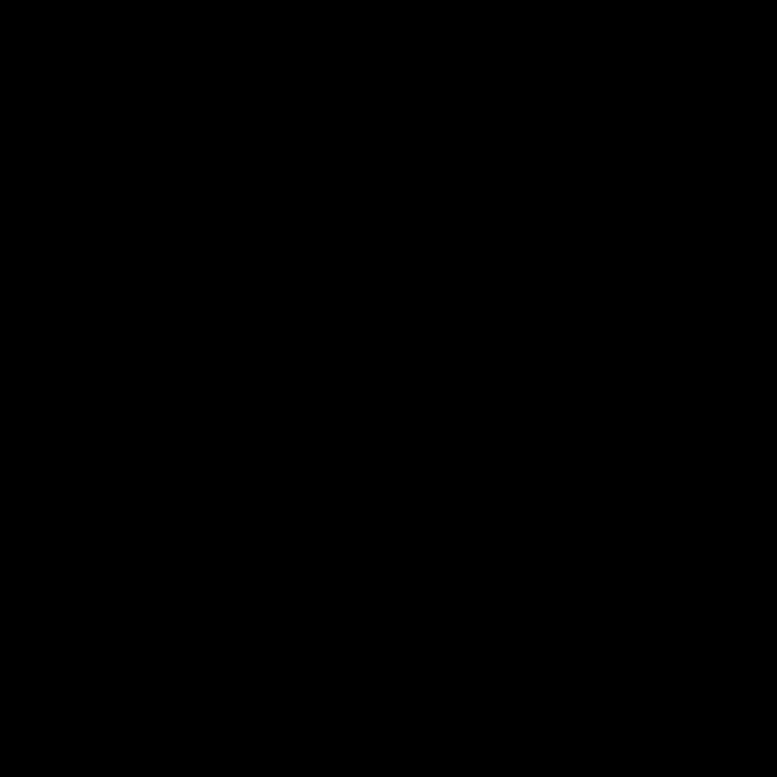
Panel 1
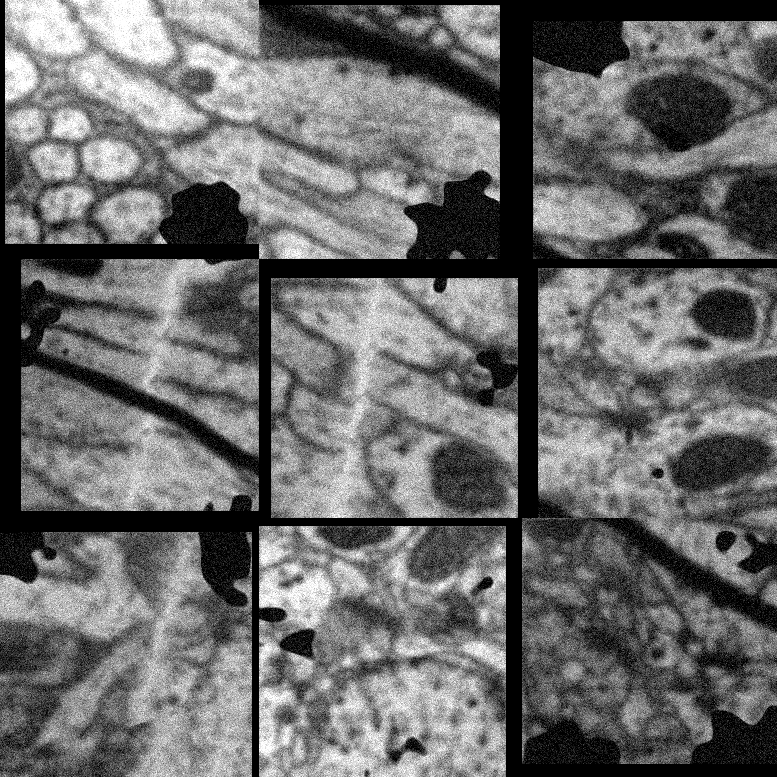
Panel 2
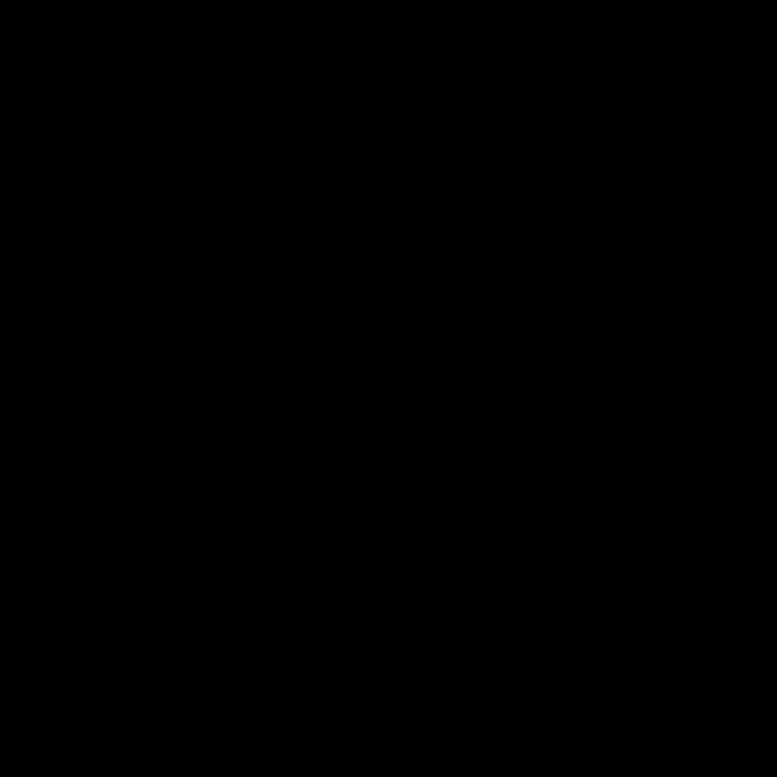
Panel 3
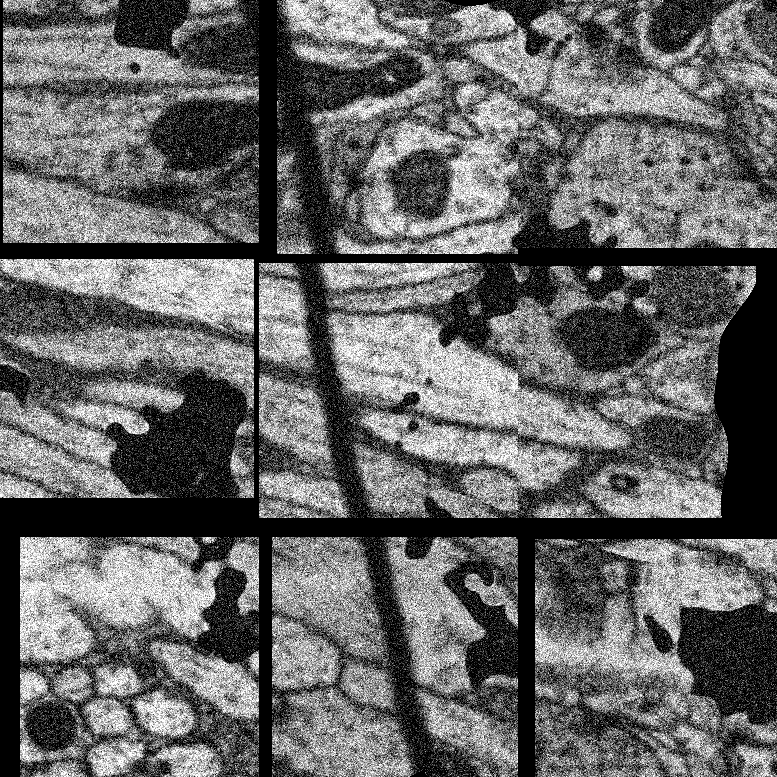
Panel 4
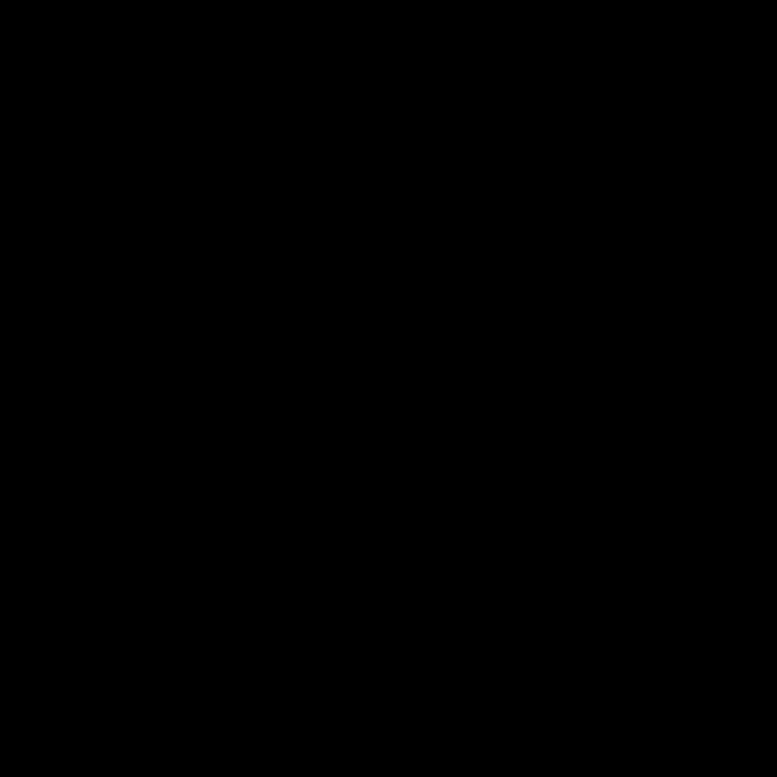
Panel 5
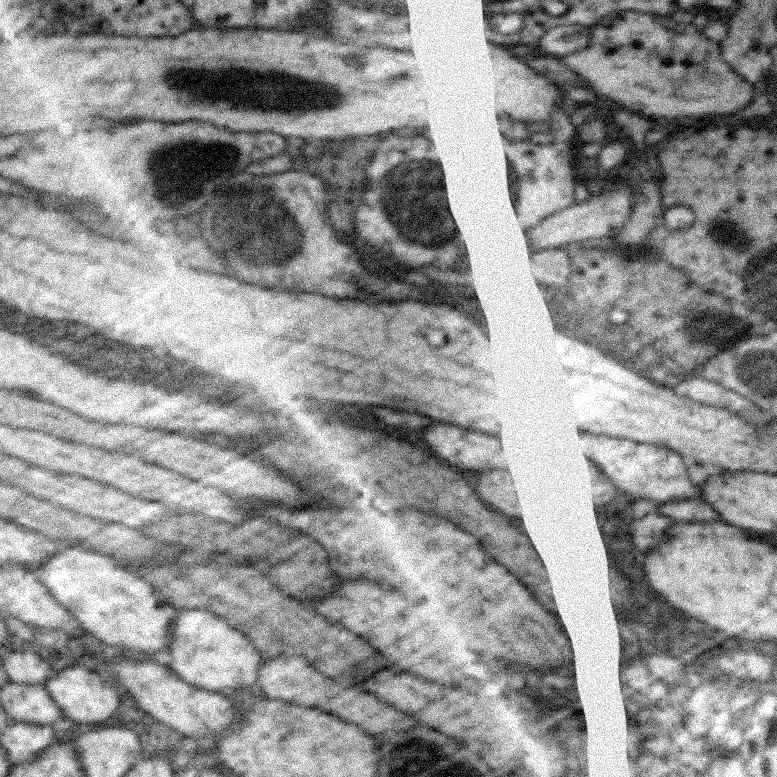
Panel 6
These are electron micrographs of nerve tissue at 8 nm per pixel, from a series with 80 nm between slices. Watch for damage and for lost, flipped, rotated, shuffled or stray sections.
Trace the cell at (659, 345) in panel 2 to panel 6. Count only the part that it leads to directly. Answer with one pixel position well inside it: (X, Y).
(111, 9)

